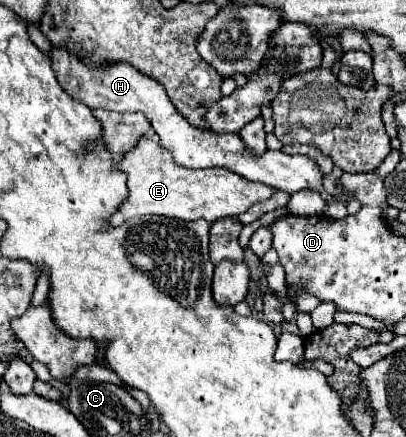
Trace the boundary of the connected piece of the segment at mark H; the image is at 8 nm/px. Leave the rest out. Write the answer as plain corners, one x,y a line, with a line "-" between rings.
53,48
51,60
53,60
55,76
59,84
63,86
63,90
75,100
81,100
83,104
87,104
89,108
93,110
107,108
115,112
143,112
147,120
151,122
153,130
159,134
161,144
173,152
175,162
179,162
181,166
195,168
195,170
223,166
245,176
251,182
261,182
275,190
285,190
289,194
295,194
297,190
315,190
319,194
323,192
323,172
319,164
313,162
309,156
299,156
299,154
289,156
285,152
267,150
265,156
257,158
249,154
239,134
213,134
213,132
203,132
199,128
193,128
171,104
171,100
165,94
165,88
157,80
137,72
127,62
117,62
111,66
91,70
83,62
79,62
75,54
63,48

